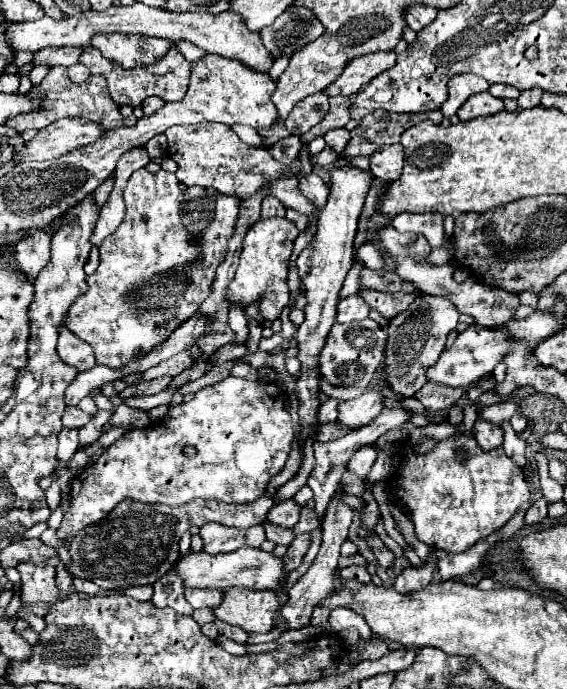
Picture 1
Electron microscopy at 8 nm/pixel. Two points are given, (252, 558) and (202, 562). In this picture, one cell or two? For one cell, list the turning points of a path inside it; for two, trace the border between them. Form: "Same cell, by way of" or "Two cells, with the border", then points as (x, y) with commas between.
Same cell, by way of (212, 573)

